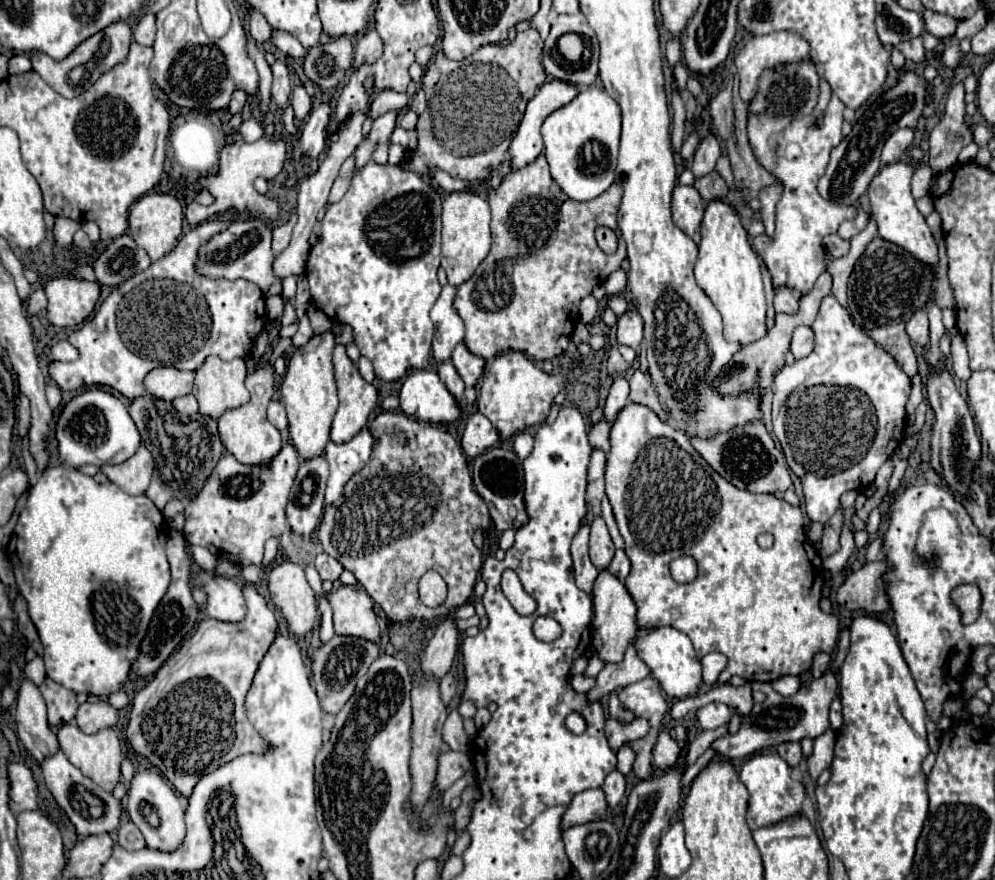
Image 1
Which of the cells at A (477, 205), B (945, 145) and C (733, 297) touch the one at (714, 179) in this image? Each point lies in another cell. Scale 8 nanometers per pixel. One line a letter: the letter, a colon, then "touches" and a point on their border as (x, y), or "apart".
A: apart
B: apart
C: touches (716, 199)

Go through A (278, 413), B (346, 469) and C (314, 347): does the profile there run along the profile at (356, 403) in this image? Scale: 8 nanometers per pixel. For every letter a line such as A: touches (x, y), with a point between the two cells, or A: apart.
A: apart
B: touches (349, 439)
C: touches (337, 392)

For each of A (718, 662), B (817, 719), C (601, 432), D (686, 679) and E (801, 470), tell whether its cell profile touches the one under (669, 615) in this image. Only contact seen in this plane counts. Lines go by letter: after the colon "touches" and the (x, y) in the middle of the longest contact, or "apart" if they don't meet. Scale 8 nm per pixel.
A: touches (720, 653)
B: touches (760, 681)
C: touches (609, 440)
D: touches (676, 629)
E: touches (804, 514)

